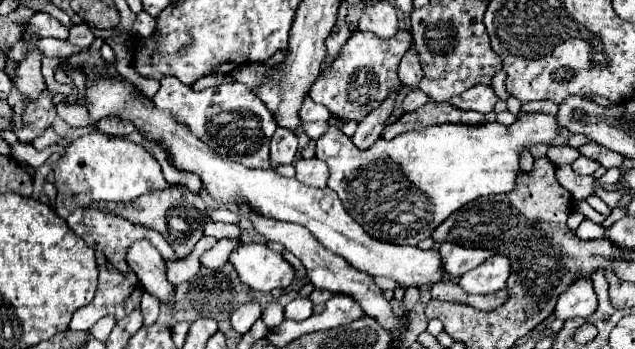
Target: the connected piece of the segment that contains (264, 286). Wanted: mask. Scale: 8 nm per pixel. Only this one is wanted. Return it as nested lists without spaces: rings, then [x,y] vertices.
[[[240,244],[232,254],[230,262],[234,264],[236,272],[240,274],[240,280],[248,284],[252,290],[272,292],[274,288],[288,288],[296,276],[296,270],[282,258],[282,254],[272,252],[264,244]]]

